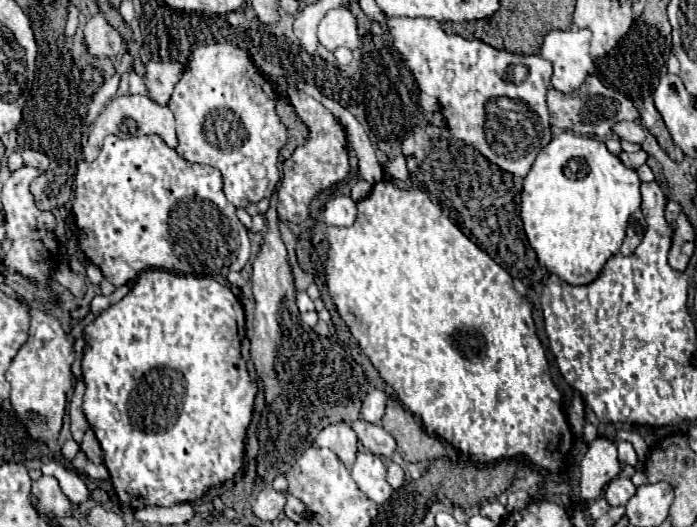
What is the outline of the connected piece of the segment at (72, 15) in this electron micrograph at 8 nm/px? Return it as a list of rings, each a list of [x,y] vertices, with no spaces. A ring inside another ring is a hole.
[[[70,3],[68,5],[68,19],[66,19],[66,37],[70,39],[74,33],[76,33],[76,27],[78,27],[78,9]]]

